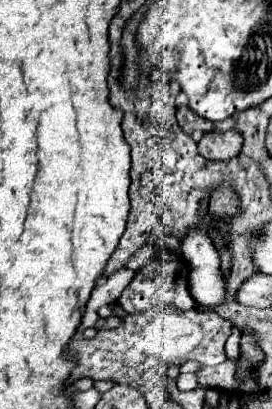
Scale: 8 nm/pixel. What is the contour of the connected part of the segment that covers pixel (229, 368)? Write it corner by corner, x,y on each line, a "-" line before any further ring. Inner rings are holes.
226,360
218,366
206,366
196,374
198,384
214,386
216,390
238,390
238,382
234,380
236,368
238,368
238,360

